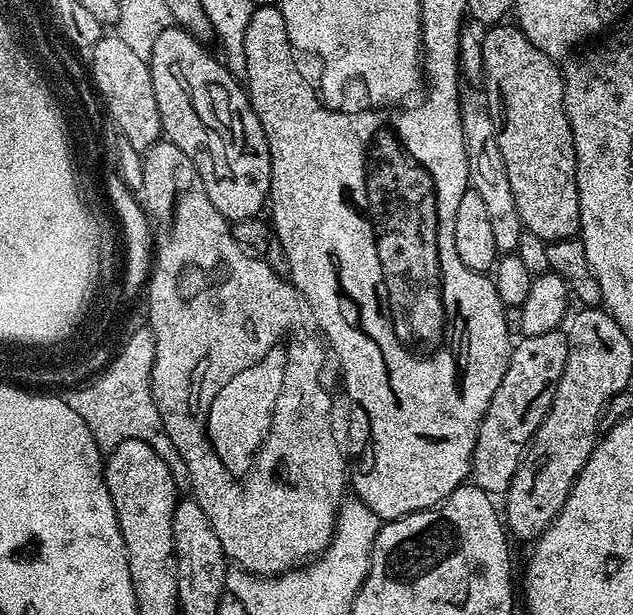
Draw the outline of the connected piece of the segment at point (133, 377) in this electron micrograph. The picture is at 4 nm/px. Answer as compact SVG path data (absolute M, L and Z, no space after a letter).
M125 349L115 366L102 371L99 377L103 378L97 379L91 387L83 384L72 389L75 391L71 395L66 395L65 400L69 408L73 408L73 412L77 412L81 420L85 420L100 450L110 452L113 448L117 448L117 444L125 440L141 440L149 444L149 448L153 448L153 452L157 452L157 456L161 456L165 464L169 464L169 472L175 481L176 491L187 492L191 489L189 468L185 460L181 460L181 452L177 452L173 440L169 440L169 436L163 430L161 412L157 412L157 404L151 391L154 359L155 354L145 354L145 360L137 360L137 356L133 360L131 352Z

